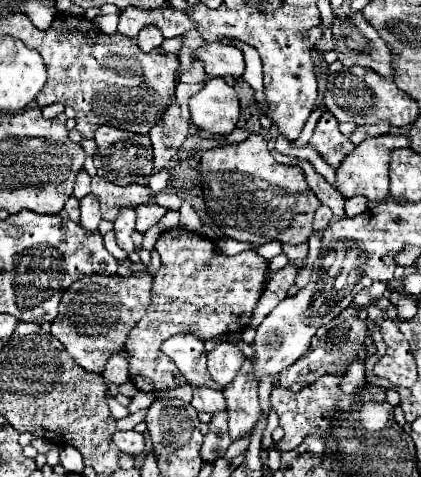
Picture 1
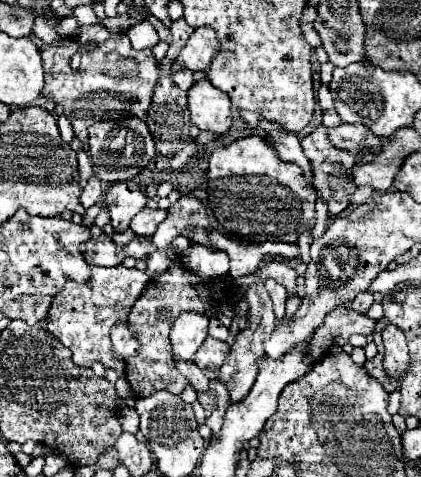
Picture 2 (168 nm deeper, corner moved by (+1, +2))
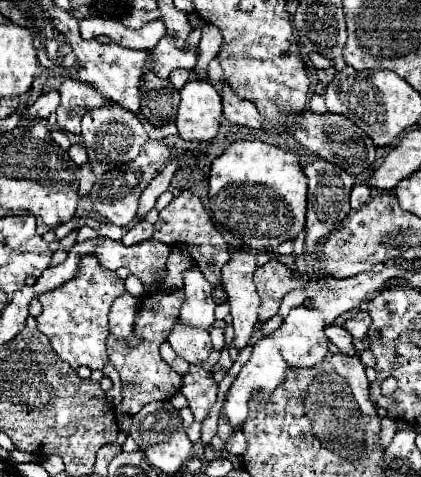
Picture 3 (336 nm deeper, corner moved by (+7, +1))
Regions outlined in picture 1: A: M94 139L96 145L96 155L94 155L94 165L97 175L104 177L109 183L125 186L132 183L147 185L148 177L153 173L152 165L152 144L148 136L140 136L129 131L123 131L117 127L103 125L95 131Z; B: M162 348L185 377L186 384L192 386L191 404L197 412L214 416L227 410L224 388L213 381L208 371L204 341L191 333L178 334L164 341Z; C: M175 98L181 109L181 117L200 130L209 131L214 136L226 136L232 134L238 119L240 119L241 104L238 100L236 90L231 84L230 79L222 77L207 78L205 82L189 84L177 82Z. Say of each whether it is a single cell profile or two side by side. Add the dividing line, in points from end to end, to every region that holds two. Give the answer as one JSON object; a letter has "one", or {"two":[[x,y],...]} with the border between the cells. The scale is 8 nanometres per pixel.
{"A":"one","B":{"two":[[193,388],[209,387],[222,392]]},"C":{"two":[[205,82],[188,100],[191,121]]}}

